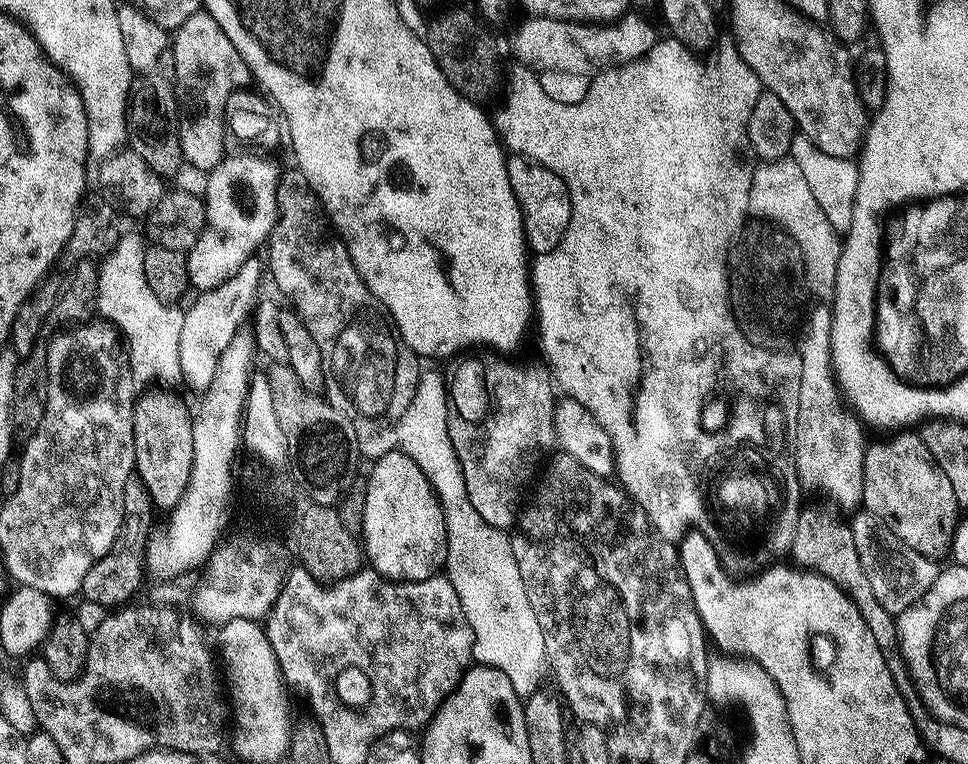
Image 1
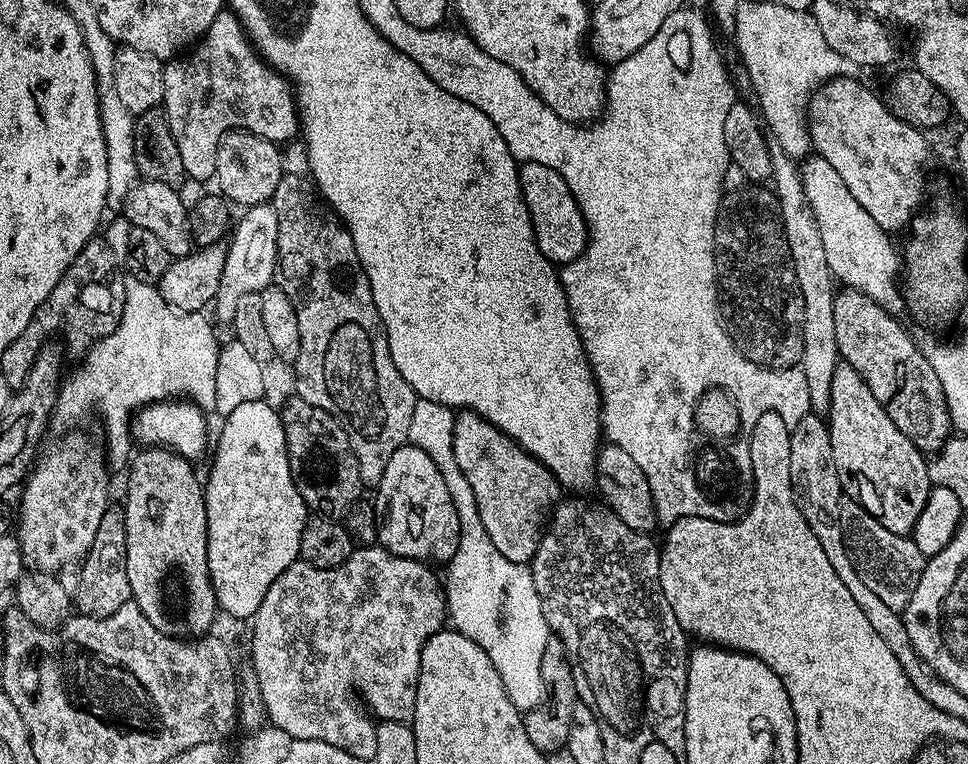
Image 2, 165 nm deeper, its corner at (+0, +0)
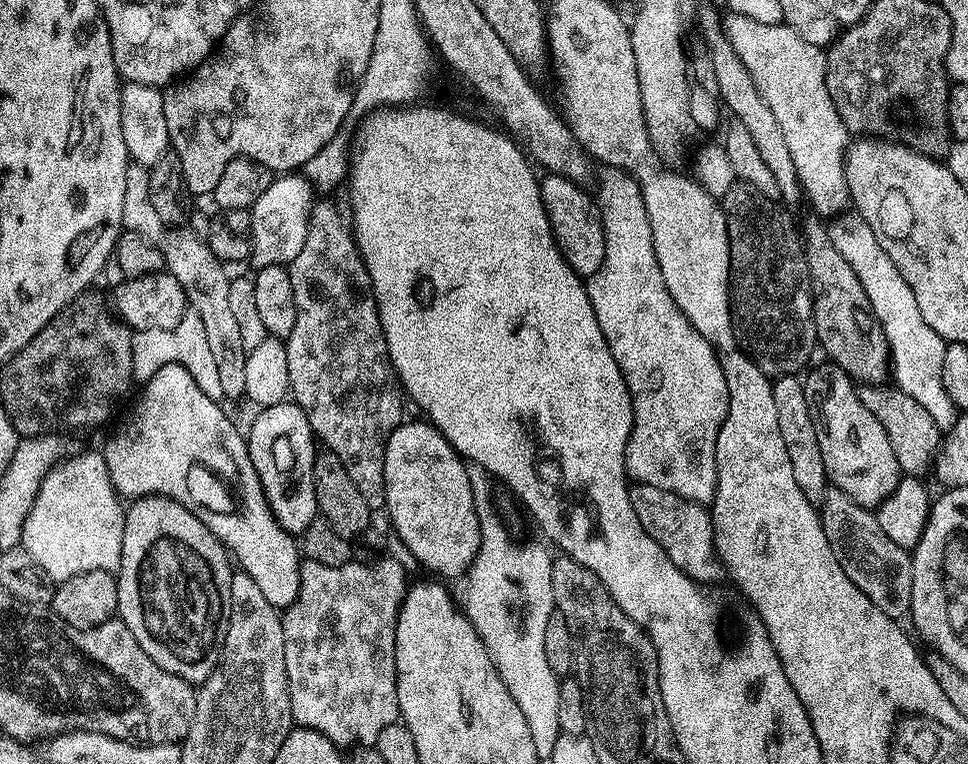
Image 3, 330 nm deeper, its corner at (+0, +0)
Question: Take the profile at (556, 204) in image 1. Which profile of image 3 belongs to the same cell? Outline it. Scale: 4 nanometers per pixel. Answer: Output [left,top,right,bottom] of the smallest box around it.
[540,175,606,278]

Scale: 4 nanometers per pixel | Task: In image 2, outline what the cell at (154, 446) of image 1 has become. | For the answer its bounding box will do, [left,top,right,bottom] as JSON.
[122,446,218,638]

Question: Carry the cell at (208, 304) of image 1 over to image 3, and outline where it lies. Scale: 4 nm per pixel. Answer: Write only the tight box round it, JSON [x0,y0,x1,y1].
[250,174,314,269]

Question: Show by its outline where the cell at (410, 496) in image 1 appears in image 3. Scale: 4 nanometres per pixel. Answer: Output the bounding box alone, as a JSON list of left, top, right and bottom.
[384,419,478,581]

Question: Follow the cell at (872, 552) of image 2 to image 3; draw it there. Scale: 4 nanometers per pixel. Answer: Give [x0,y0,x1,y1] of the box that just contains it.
[818,490,912,622]

